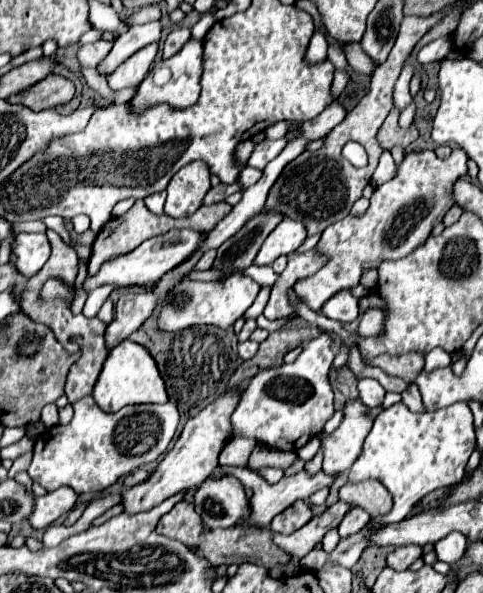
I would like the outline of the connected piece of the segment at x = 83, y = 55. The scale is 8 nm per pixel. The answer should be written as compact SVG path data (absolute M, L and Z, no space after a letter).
M96 41L90 45L82 45L76 57L82 67L96 67L110 53L110 47L112 47L112 41Z

